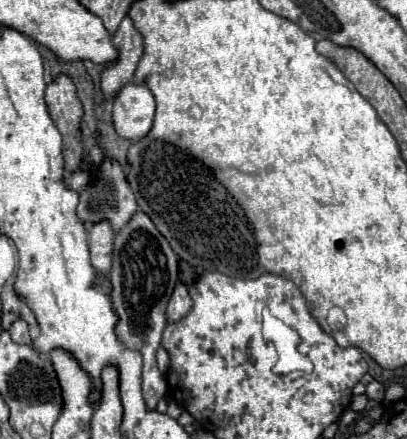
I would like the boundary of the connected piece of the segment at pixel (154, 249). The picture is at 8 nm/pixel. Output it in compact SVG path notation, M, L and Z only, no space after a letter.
M138 210L132 216L132 220L114 238L114 260L112 260L112 270L110 270L110 284L112 284L110 300L112 300L114 312L118 316L118 322L116 322L118 340L126 348L140 350L140 354L144 356L144 400L146 400L148 410L154 410L158 400L166 392L166 382L162 378L162 372L156 366L156 350L160 346L162 330L166 326L166 304L172 296L172 290L174 290L176 282L178 282L178 258L176 258L174 250L170 248L168 240L156 230L150 216L144 214L142 210Z

